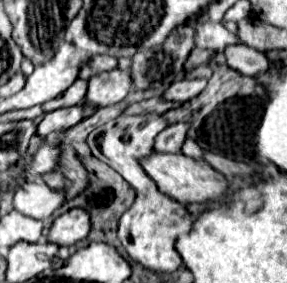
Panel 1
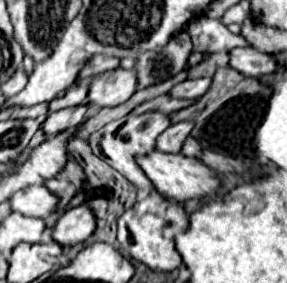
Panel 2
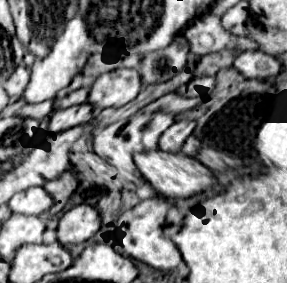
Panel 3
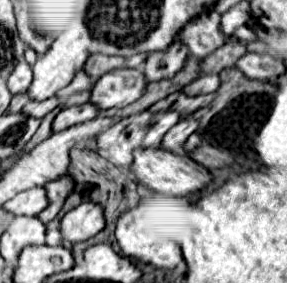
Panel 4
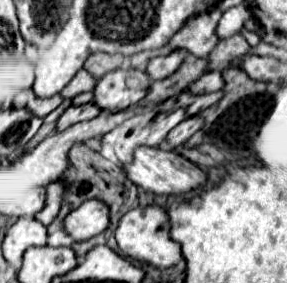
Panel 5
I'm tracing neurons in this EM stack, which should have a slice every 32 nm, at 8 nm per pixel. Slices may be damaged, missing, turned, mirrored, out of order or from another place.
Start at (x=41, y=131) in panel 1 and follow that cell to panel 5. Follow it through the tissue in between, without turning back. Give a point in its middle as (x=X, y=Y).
(x=77, y=114)

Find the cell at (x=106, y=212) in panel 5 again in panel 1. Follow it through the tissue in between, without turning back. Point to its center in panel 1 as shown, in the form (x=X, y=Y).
(x=76, y=225)

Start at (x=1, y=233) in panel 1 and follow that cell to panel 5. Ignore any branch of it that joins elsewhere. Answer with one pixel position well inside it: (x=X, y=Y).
(x=26, y=233)

